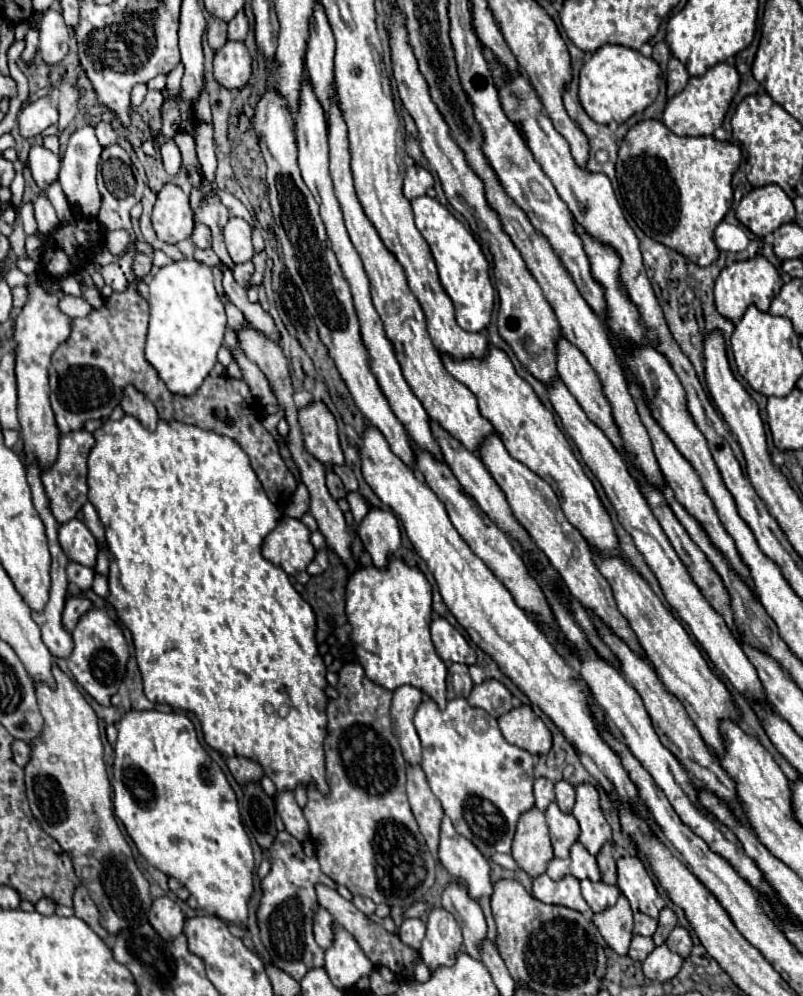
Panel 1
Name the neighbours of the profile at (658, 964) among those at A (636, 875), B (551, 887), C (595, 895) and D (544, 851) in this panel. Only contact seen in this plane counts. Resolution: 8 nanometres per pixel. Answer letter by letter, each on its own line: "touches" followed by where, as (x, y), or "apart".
A: apart
B: apart
C: apart
D: apart

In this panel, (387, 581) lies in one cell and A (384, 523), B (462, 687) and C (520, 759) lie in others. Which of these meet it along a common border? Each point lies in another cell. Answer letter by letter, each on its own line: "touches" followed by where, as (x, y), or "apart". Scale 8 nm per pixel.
A: touches (387, 564)
B: touches (446, 683)
C: touches (437, 706)

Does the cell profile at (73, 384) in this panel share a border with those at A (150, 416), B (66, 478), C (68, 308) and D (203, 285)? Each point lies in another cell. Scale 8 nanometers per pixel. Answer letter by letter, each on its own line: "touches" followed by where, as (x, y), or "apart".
A: touches (144, 396)
B: touches (72, 431)
C: touches (83, 316)
D: touches (154, 367)

